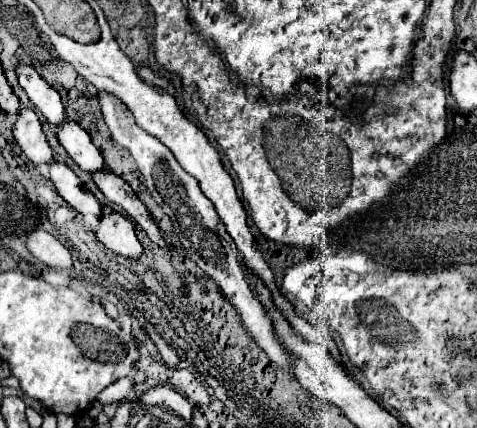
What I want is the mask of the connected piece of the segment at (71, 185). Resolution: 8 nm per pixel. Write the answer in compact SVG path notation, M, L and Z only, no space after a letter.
M52 163L50 165L50 179L58 191L58 195L70 203L78 213L82 215L92 215L92 217L102 217L104 215L104 207L102 203L94 197L92 191L88 191L84 187L84 183L74 175L74 171L70 167L66 167L64 163Z

